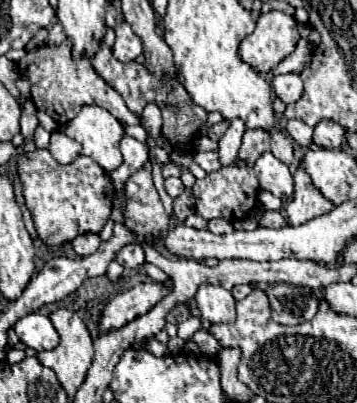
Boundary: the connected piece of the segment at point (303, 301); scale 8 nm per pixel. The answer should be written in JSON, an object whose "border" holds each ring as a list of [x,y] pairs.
{"border":[[[277,283],[267,289],[273,319],[281,325],[299,325],[311,321],[317,313],[317,299],[307,287]]]}

